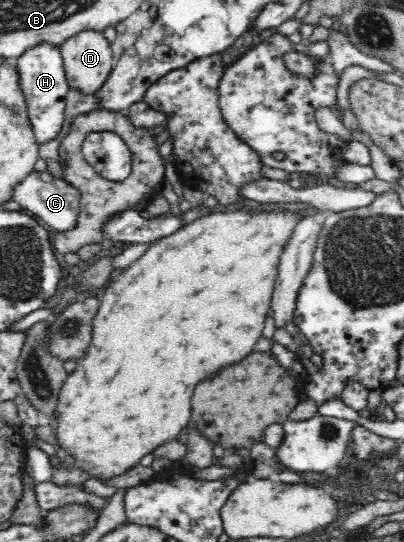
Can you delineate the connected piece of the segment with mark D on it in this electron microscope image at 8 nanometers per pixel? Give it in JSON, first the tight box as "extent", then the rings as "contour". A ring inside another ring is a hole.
{"extent":[61,31,114,94],"contour":[[[103,31],[77,32],[61,47],[68,86],[93,94],[106,82],[111,73],[114,56]]]}

